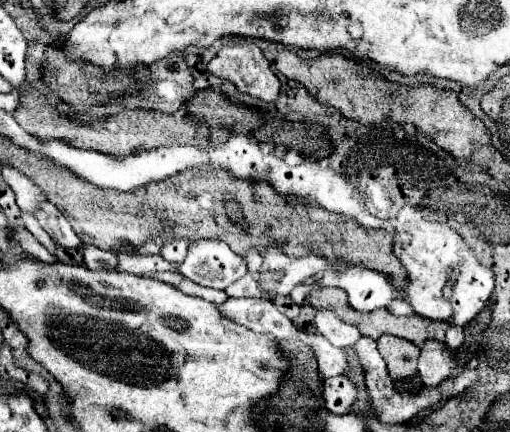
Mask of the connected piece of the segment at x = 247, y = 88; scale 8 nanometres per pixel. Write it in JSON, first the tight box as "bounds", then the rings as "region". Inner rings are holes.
{"bounds":[209,36,279,102],"region":[[[233,36],[229,42],[225,42],[221,46],[221,50],[217,52],[217,56],[209,62],[209,72],[219,76],[219,78],[225,78],[225,80],[231,80],[239,92],[245,92],[245,94],[251,94],[255,98],[261,98],[265,102],[275,102],[277,100],[277,94],[279,94],[279,78],[271,72],[269,68],[269,62],[267,58],[263,56],[261,48],[255,46],[255,42],[251,38],[245,38],[245,36]]]}

